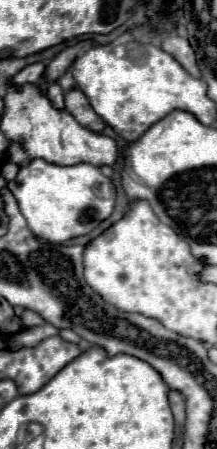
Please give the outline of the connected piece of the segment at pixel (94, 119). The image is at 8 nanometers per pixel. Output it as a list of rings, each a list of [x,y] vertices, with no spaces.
[[[72,88],[64,94],[64,102],[66,102],[66,110],[88,130],[92,132],[102,132],[104,130],[104,120],[98,118],[98,114],[94,114],[92,106],[86,102],[86,96],[82,94],[82,90]]]

